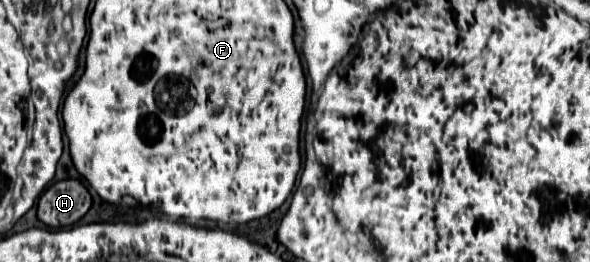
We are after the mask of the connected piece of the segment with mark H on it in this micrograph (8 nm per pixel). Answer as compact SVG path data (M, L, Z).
M80 180L54 182L38 202L38 218L52 228L76 224L90 208L92 198Z

